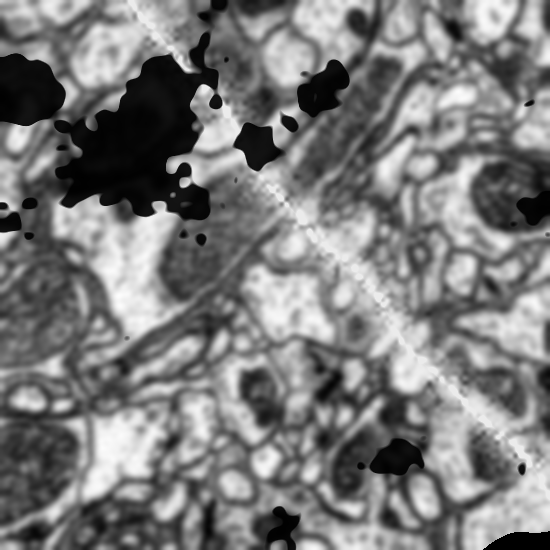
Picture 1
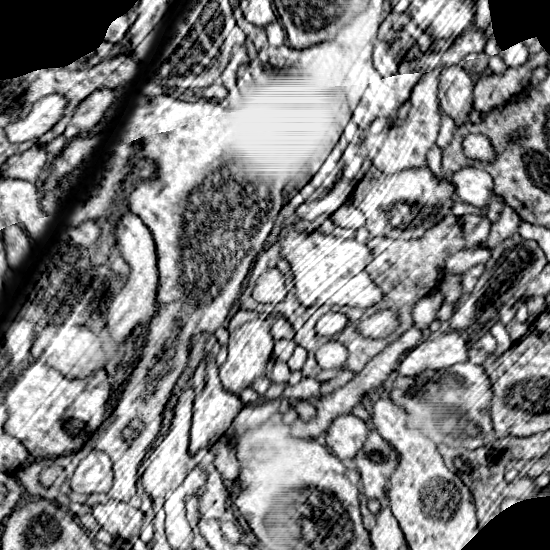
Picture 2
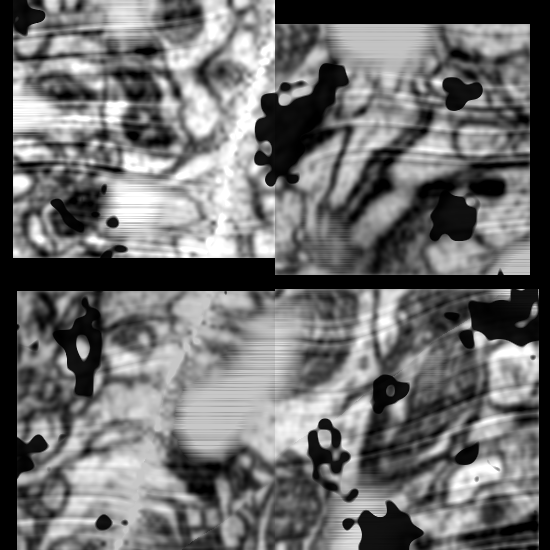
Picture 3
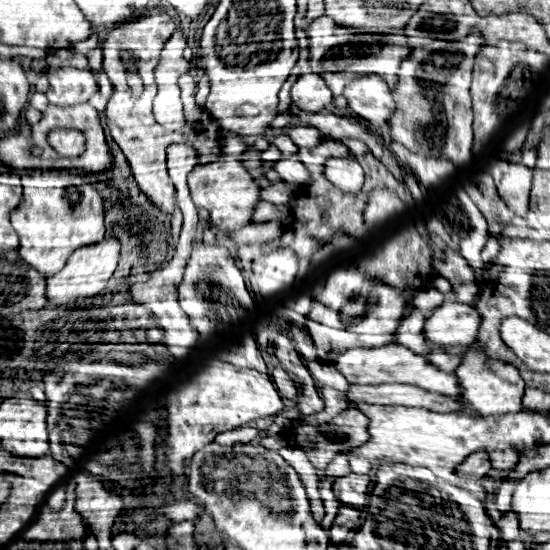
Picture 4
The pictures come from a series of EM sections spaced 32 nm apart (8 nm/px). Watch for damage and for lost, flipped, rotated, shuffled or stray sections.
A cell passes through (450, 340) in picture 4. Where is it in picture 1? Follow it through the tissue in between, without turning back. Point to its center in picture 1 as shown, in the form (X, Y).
(264, 461)

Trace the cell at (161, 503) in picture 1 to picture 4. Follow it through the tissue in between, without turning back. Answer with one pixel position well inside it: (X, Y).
(493, 388)

